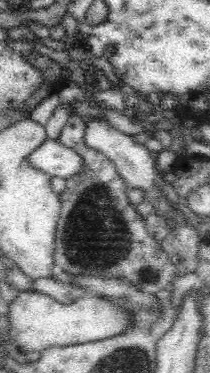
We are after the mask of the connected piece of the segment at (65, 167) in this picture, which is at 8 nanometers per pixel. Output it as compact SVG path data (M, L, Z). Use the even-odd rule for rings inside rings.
M49 136L25 160L38 171L50 177L61 177L65 181L71 180L71 177L82 171L81 156Z

